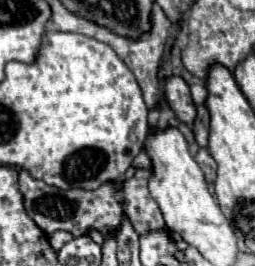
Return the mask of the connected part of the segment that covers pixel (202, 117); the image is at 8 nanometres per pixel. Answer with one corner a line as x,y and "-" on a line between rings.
198,106
198,116
194,120
192,132
196,136
196,144
200,148
204,148
208,144
208,124
210,124
210,114
206,110
206,106

